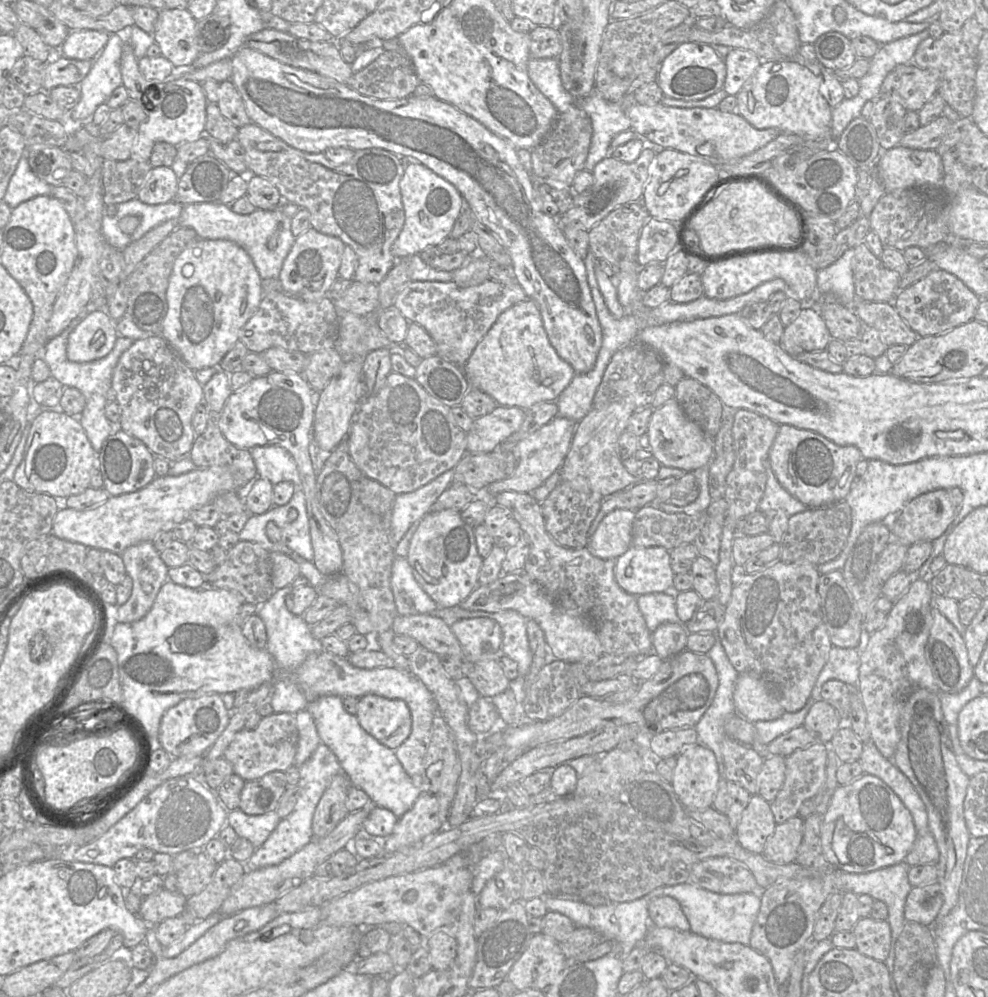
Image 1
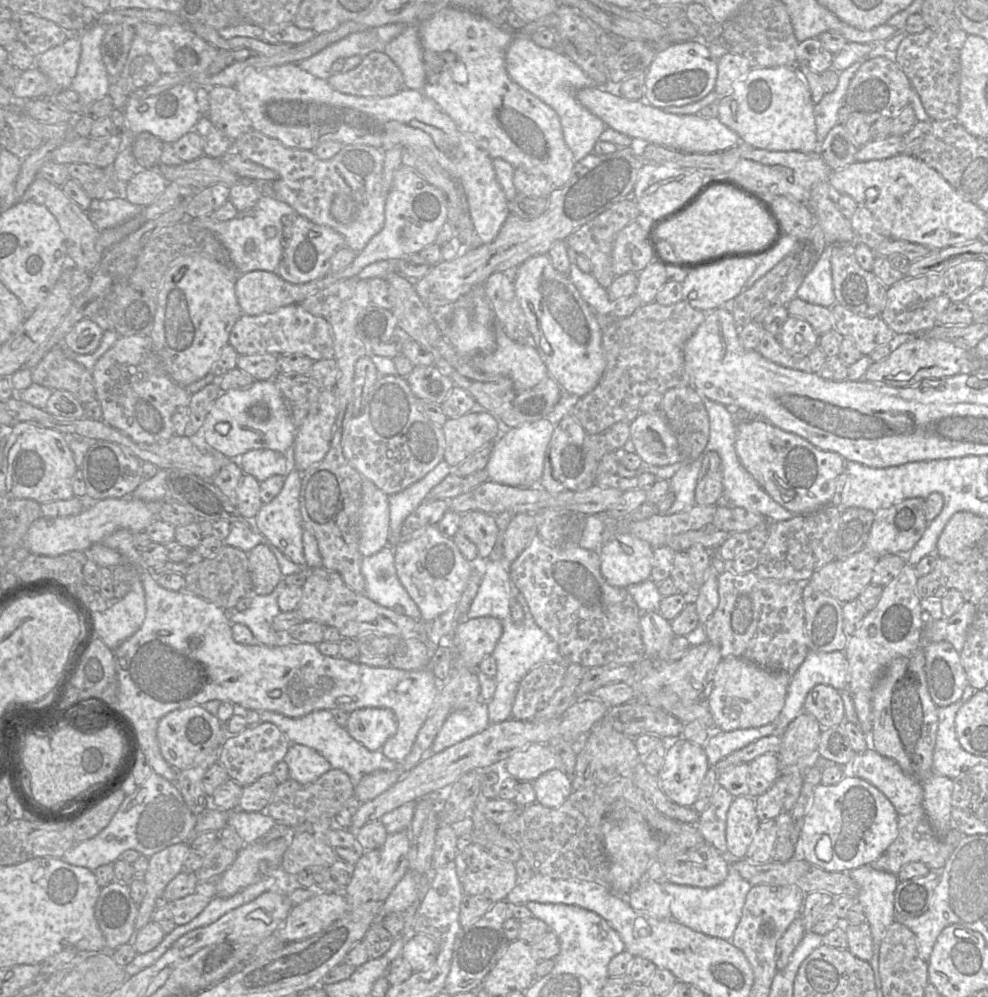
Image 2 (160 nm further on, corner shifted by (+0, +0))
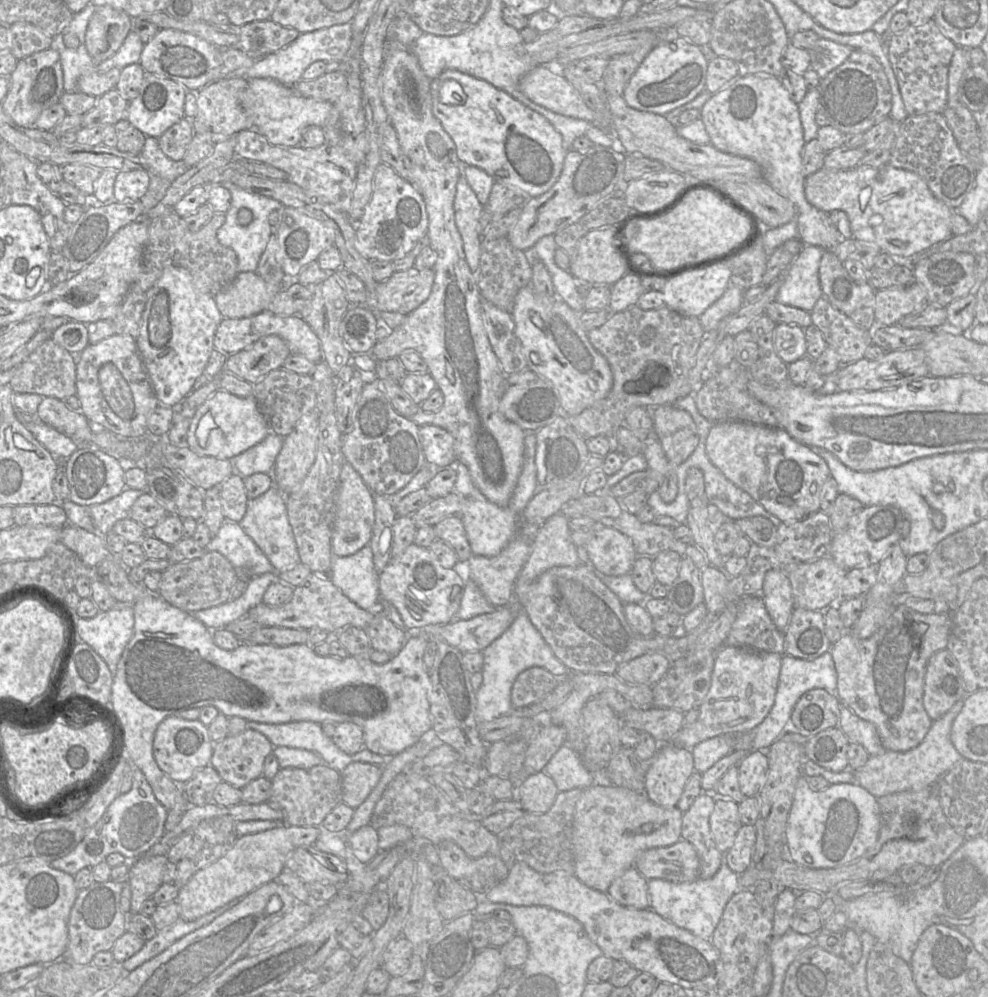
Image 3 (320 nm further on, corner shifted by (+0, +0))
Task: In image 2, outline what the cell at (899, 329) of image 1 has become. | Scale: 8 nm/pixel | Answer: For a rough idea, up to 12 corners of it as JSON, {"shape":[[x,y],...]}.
{"shape":[[834,304],[833,330],[852,338],[863,356],[895,342],[880,316]]}

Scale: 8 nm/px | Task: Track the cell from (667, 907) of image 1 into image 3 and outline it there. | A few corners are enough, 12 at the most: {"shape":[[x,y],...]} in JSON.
{"shape":[[634,867],[609,886],[618,904],[650,909],[648,880]]}

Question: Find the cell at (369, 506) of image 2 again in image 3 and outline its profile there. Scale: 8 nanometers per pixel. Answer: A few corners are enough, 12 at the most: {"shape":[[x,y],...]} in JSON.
{"shape":[[345,461],[335,497],[334,556],[369,544],[374,493]]}

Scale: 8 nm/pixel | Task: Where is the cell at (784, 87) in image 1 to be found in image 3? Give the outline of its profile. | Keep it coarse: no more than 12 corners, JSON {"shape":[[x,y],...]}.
{"shape":[[737,77],[700,111],[710,144],[755,161],[797,210],[802,244],[846,240],[805,197],[798,104]]}

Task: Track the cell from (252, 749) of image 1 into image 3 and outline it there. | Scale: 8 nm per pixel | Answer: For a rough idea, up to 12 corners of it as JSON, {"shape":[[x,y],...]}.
{"shape":[[245,729],[214,743],[210,765],[242,789],[263,775],[273,748]]}

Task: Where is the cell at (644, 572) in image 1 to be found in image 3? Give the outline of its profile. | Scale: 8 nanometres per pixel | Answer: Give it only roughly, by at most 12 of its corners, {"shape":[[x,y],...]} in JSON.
{"shape":[[603,527],[585,543],[592,567],[629,574],[638,557],[629,537]]}

